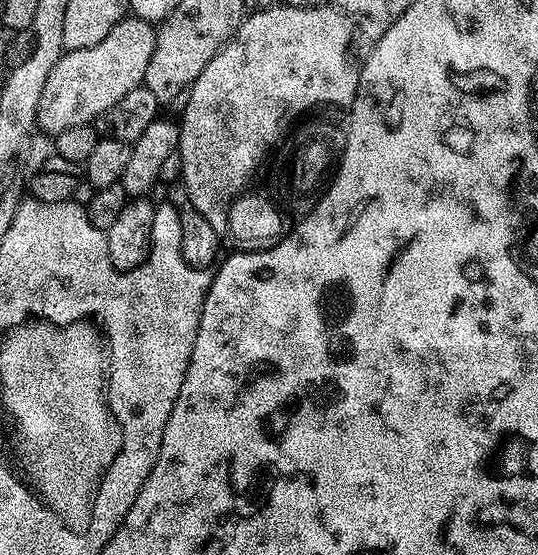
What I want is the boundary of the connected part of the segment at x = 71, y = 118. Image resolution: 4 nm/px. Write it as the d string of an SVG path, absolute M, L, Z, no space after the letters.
M128 16L119 21L117 28L113 28L113 32L109 32L101 44L63 53L57 64L53 64L53 72L49 72L49 80L45 80L45 88L41 91L41 104L37 104L38 129L42 133L44 130L48 136L54 136L65 132L65 128L77 128L77 124L94 123L95 118L117 104L123 96L142 86L145 68L149 68L149 60L153 56L155 31L156 27L144 18Z

